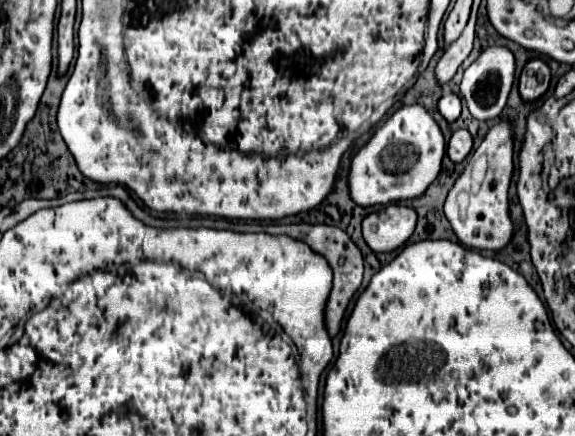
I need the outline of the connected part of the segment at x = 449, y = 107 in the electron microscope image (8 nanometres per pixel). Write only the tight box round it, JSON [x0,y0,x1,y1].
[439,93,461,123]

